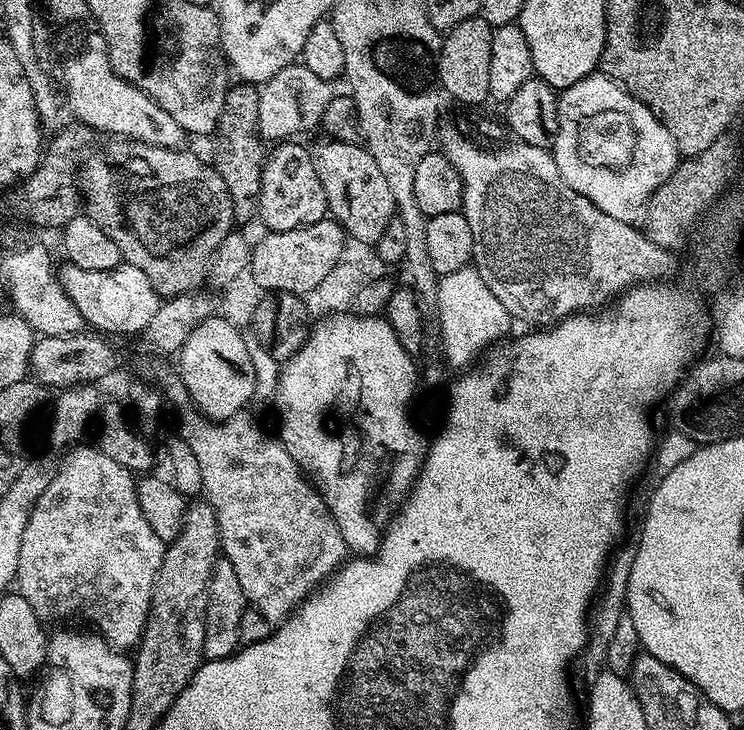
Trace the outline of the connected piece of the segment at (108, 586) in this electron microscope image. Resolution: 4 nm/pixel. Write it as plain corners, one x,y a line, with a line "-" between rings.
76,446
71,449
72,452
52,473
52,480
42,490
38,502
31,508
28,514
26,528
22,530
22,540
18,550
18,570
14,581
18,594
34,606
34,614
42,622
48,620
68,620
71,616
77,616
80,620
85,620
85,625
91,626
99,635
103,636
113,648
117,650
132,650
140,642
140,636
144,633
144,624
148,621
148,609
152,607
152,591
156,585
156,575
164,561
164,549
166,541
158,538
154,530
150,530
150,522
146,522
146,514
142,514
142,506
138,506
138,494
136,486
137,477
130,470
118,466
118,462
113,462
111,458
106,458
100,449
95,446
89,448
80,448

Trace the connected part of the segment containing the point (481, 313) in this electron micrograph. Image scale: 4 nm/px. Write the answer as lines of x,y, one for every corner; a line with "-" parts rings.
473,265
439,277
435,311
440,326
442,350
456,370
471,367
484,351
505,337
503,335
512,323
509,312
491,293

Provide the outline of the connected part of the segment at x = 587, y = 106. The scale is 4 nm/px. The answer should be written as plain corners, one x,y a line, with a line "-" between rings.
593,74
582,78
582,82
574,82
574,86
563,89
559,93
558,130
556,139
551,146
552,157
558,166
558,174
566,178
566,183
573,190
578,190
582,198
590,198
598,210
610,214
610,218
618,218
618,222
636,224
641,219
644,204
674,174
674,170
681,162
680,151
670,138
670,130
654,118
652,111
638,98
629,94
621,84
603,74

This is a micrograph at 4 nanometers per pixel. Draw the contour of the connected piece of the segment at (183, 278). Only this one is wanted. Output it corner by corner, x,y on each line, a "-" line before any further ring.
178,148
143,149
148,161
144,165
132,164
124,176
104,160
92,160
78,172
78,191
82,197
83,215
89,216
118,246
123,263
136,266
150,280
159,297
182,296
197,289
209,271
212,256
221,242
233,231
234,209
226,182
216,173
215,167
203,164
194,153

